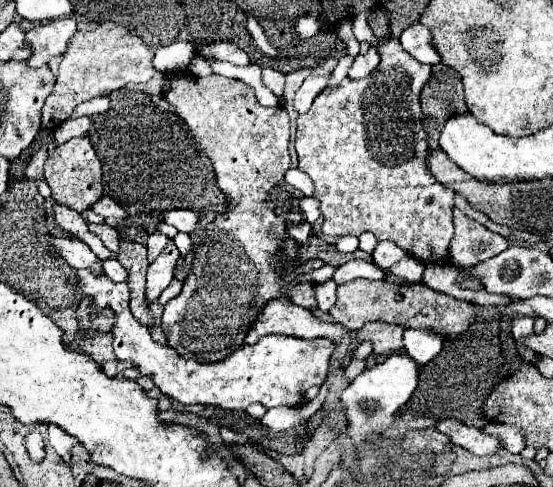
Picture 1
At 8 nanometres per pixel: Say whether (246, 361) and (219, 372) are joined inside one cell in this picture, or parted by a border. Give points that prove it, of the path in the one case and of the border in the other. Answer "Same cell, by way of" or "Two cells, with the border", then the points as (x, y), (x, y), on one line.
Same cell, by way of (233, 373)

